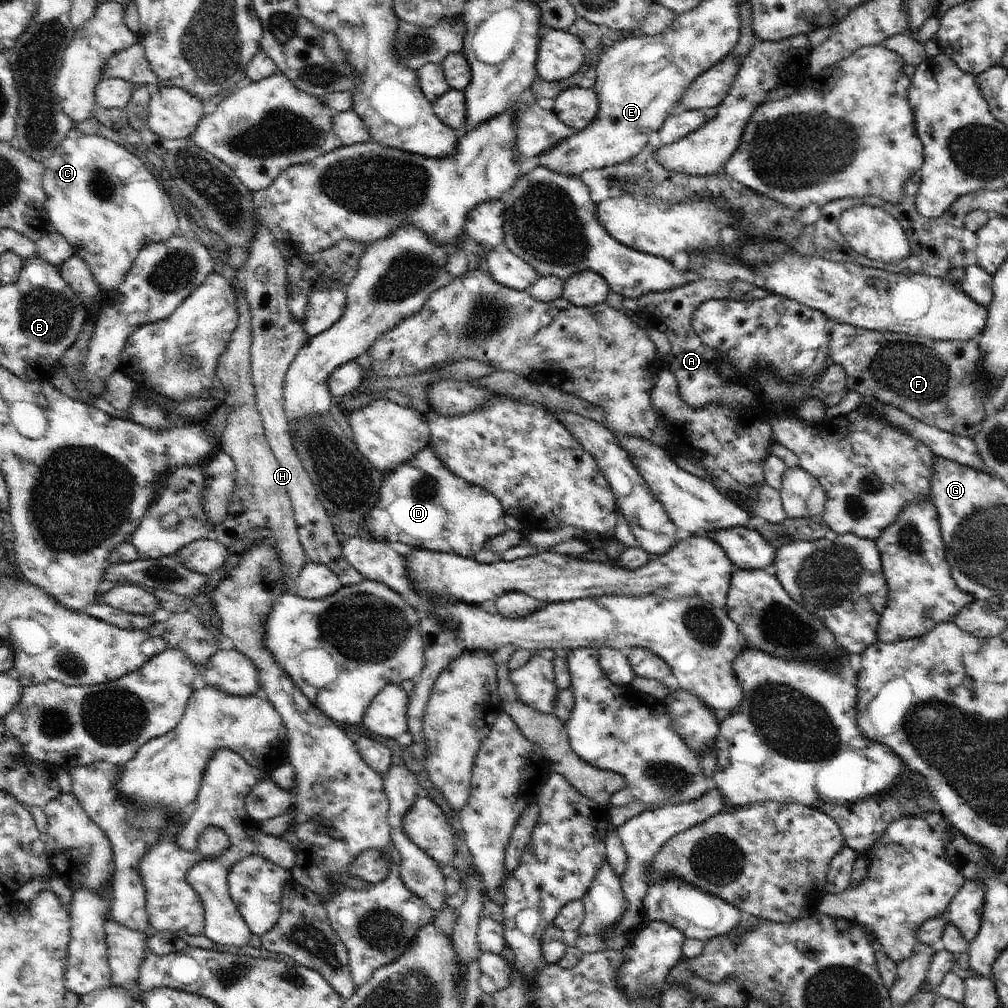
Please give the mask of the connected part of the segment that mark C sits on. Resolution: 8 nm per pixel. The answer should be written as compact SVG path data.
M97 135L78 139L67 137L54 148L54 154L45 162L43 188L46 192L48 220L70 245L74 253L88 264L96 284L103 292L118 288L124 276L130 271L136 256L150 242L166 242L179 233L179 220L170 196L161 182L150 175L144 164L118 144Z

